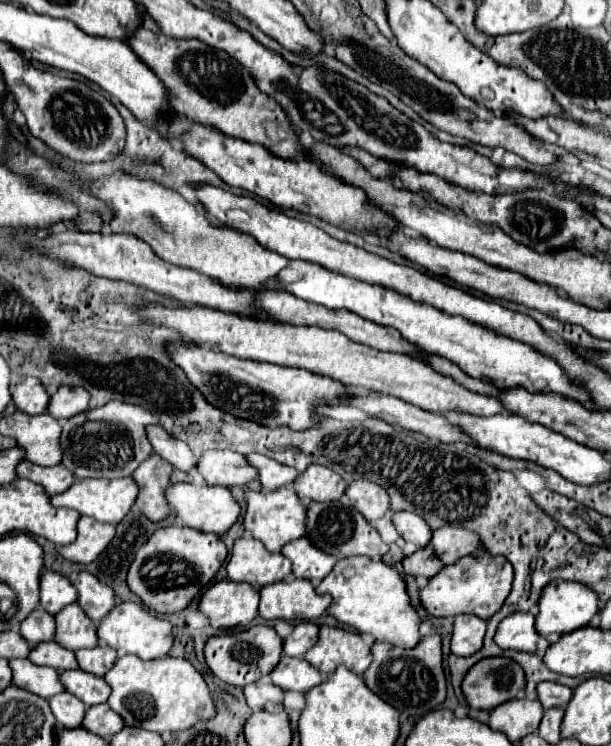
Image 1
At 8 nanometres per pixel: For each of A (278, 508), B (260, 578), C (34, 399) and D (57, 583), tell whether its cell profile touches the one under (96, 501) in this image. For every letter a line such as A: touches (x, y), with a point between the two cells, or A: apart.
A: apart
B: apart
C: apart
D: apart

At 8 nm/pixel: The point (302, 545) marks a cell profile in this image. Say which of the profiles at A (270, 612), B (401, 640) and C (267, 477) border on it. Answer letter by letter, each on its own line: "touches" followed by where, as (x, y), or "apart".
A: touches (304, 578)
B: touches (327, 573)
C: apart

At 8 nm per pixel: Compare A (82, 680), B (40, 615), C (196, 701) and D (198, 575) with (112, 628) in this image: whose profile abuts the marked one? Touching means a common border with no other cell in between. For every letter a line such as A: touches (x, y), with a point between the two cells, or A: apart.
A: apart
B: apart
C: touches (143, 659)
D: touches (152, 612)

